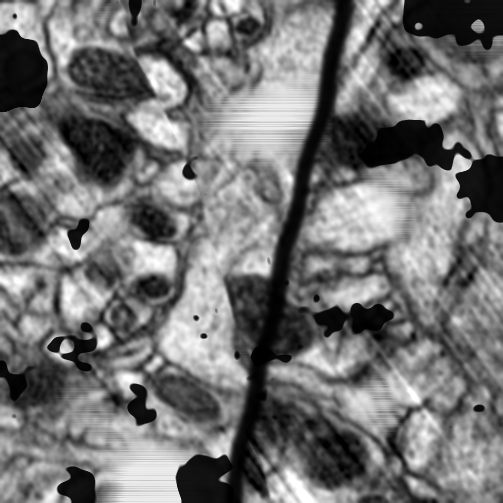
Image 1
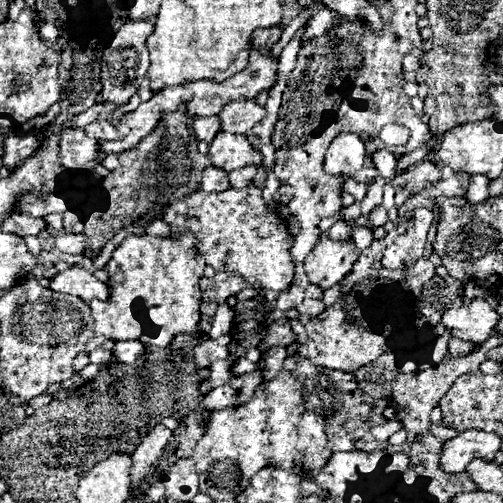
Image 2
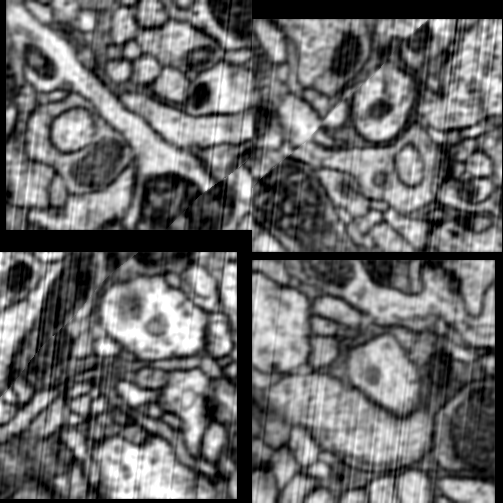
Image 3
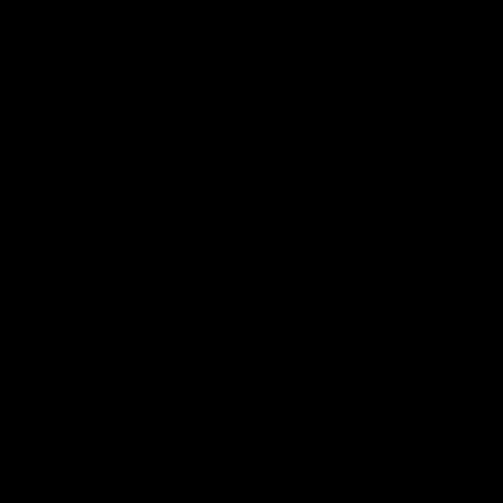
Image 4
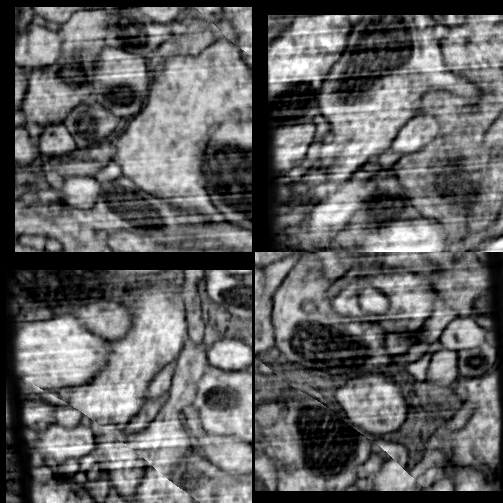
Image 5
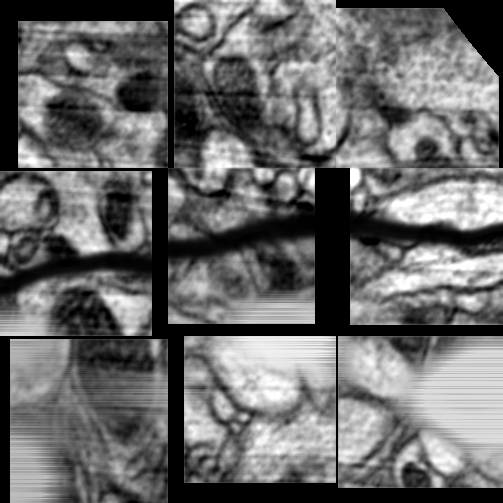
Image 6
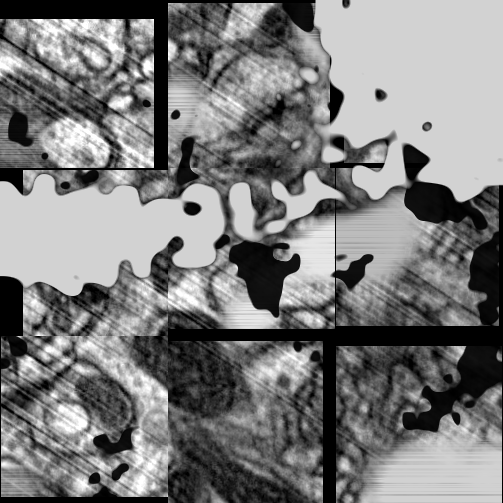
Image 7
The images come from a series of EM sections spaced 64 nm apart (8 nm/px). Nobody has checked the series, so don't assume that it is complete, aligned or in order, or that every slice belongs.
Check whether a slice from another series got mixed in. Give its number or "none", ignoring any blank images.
2

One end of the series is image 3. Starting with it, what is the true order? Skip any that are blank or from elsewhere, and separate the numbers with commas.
3, 7, 6, 1, 5

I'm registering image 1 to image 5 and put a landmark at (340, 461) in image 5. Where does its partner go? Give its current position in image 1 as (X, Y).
(117, 171)

